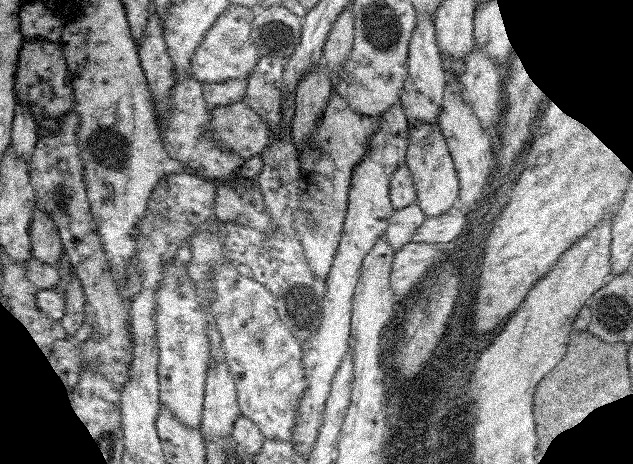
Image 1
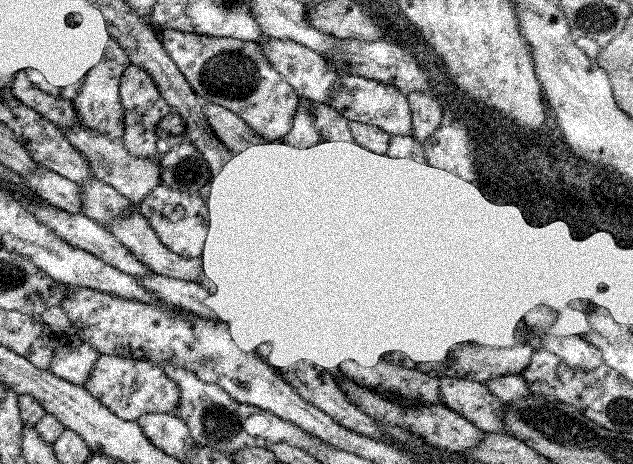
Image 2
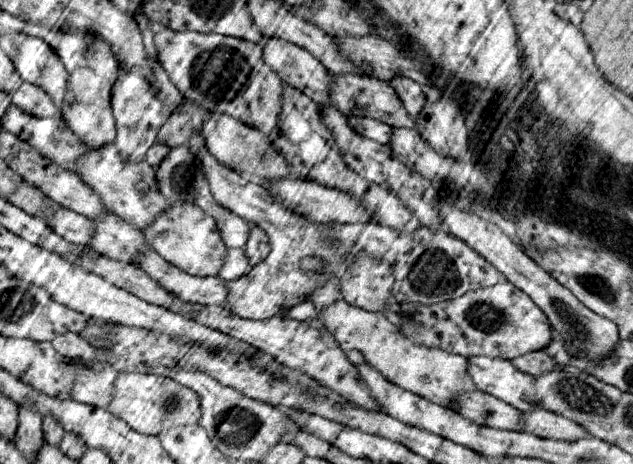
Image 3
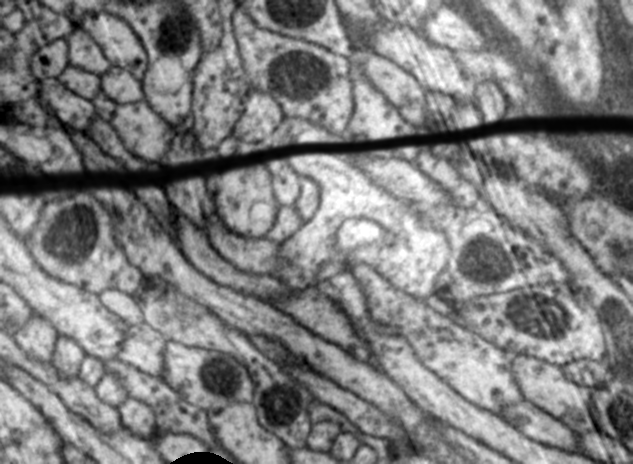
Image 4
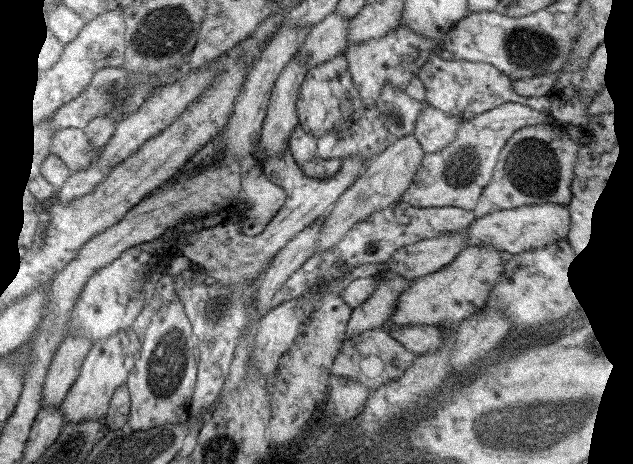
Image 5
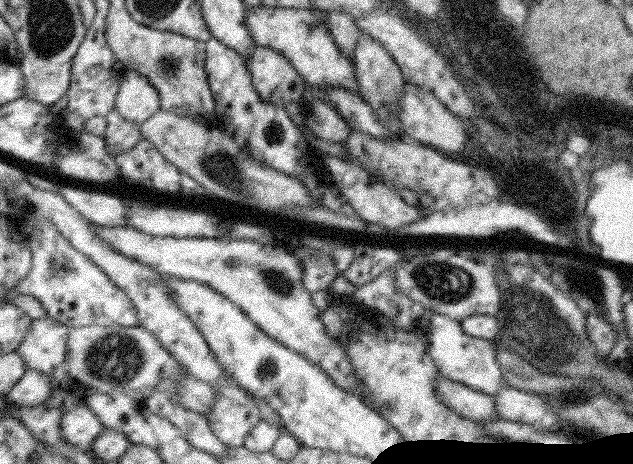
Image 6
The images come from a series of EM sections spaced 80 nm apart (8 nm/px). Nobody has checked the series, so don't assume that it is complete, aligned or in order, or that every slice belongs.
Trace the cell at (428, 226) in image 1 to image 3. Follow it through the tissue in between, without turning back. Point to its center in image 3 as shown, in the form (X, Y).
(413, 95)

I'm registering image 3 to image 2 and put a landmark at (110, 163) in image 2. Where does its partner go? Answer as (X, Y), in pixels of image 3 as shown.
(102, 185)

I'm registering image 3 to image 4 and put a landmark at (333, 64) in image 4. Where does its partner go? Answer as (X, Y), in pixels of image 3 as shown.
(254, 57)

